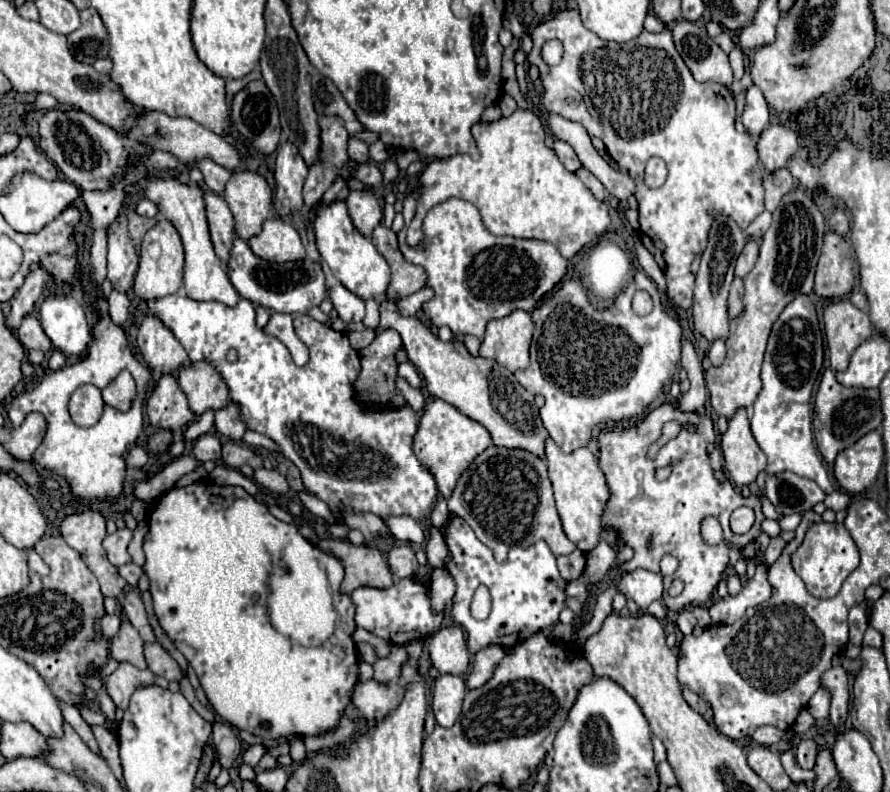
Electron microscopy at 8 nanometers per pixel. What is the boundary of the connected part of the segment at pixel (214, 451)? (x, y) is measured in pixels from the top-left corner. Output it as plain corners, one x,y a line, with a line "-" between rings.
204,434
196,440
194,448
192,448
192,454
198,462
220,462
220,450
222,450
222,444
220,440
214,436
214,434

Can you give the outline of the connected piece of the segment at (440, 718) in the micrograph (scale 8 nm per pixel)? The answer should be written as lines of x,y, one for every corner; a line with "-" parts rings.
440,674
436,678
436,696
432,692
432,712
436,716
438,726
450,728
456,722
464,694
466,694
466,682
462,676

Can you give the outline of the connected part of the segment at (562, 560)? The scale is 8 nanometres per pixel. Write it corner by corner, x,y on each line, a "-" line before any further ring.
574,550
568,556
558,556
558,570
566,582
578,580
584,574
584,568
586,568
586,554
580,550

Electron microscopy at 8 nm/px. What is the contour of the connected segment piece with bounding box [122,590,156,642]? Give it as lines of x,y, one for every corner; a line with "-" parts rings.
136,590
128,592
126,598
124,598
124,614
126,618
132,622
132,626
140,632
140,636
144,638
144,642
156,642
154,638
154,632
152,632
152,626
148,622
148,616
146,616
146,610
144,610
144,602
140,598
140,594

